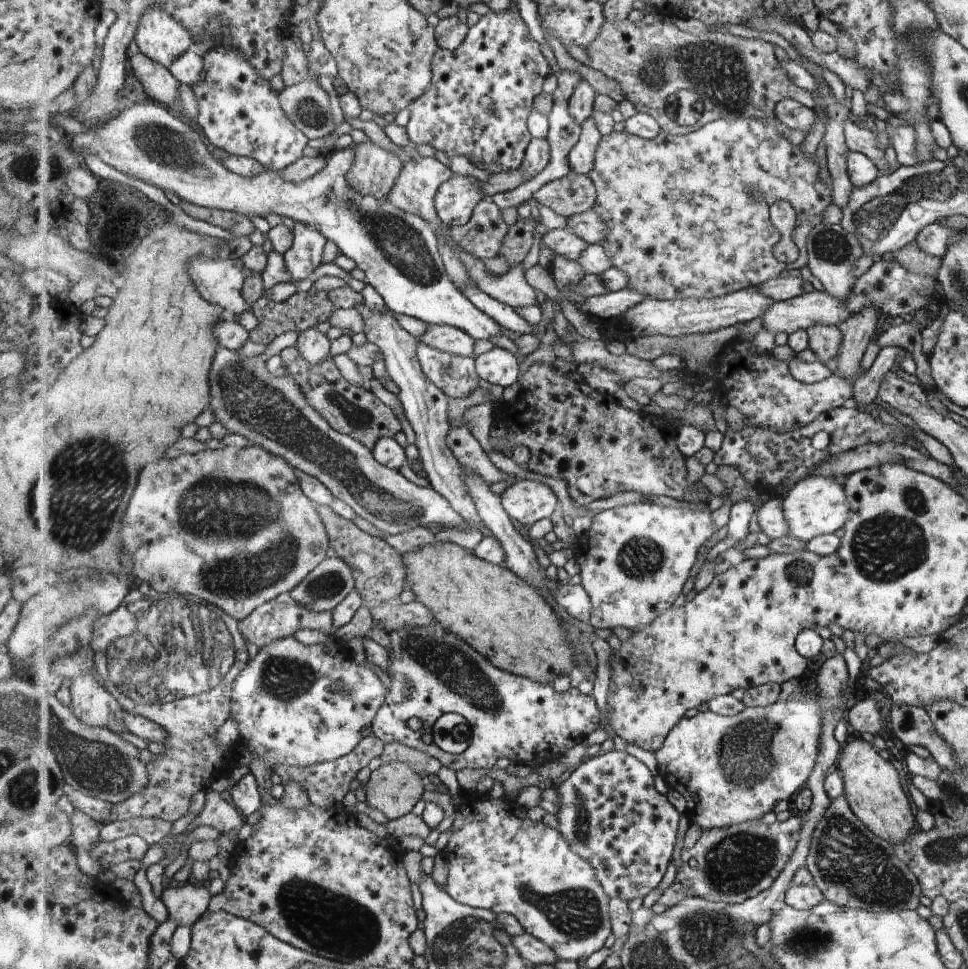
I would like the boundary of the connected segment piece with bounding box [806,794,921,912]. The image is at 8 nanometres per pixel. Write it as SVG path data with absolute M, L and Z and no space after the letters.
M846 794L832 799L825 816L816 825L806 867L827 901L875 912L915 909L921 895L917 879L897 858L891 844L871 831L853 812Z

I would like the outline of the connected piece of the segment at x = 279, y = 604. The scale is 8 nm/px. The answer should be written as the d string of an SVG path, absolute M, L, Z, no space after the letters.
M283 593L277 598L262 604L253 614L239 621L239 626L246 640L261 650L262 648L269 647L274 640L290 637L297 630L301 630L301 628L329 630L333 626L333 614L331 614L331 611L317 612L299 605L289 593Z

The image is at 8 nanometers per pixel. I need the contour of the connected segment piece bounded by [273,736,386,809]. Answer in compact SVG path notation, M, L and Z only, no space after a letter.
M370 736L363 739L353 752L350 752L341 759L316 764L310 767L285 768L284 766L277 765L273 768L273 771L275 771L283 781L293 781L300 784L307 791L311 804L330 809L333 805L341 805L343 798L345 798L347 792L349 792L349 784L353 782L353 778L357 778L359 770L365 768L365 766L369 766L375 756L382 756L385 745L386 744L379 737Z

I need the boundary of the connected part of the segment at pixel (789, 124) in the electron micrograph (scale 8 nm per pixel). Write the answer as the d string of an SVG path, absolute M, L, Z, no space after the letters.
M792 98L782 99L776 107L776 115L783 128L793 128L807 133L813 130L813 124L817 122L818 117L817 112Z

